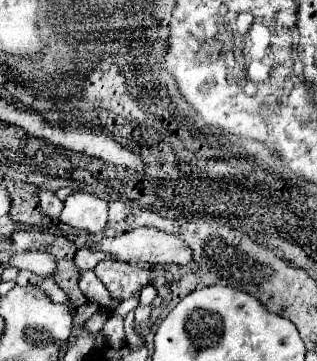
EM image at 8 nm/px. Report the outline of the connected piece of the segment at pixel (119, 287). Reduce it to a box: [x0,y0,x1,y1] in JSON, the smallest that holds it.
[94,261,150,299]

